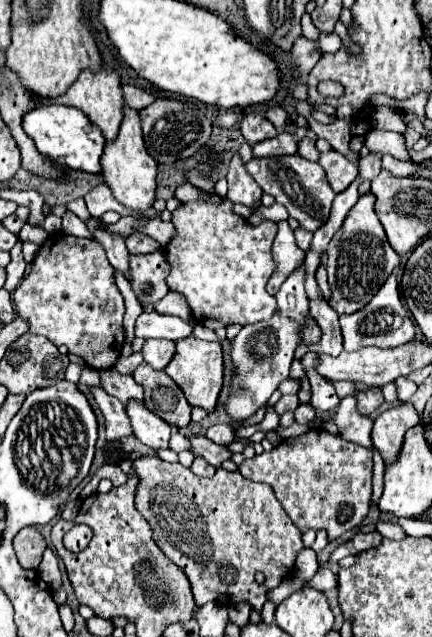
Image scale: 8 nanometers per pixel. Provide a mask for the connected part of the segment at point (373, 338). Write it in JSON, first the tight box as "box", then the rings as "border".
{"box":[340,274,416,352],"border":[[[394,274],[386,280],[386,284],[378,290],[378,294],[362,310],[358,310],[354,314],[342,314],[340,326],[342,326],[346,352],[356,352],[358,348],[364,348],[364,346],[394,348],[394,346],[400,346],[400,344],[414,340],[414,334],[416,334],[416,326],[412,324],[408,312],[404,310],[404,306],[400,302],[398,282],[396,282]]]}

